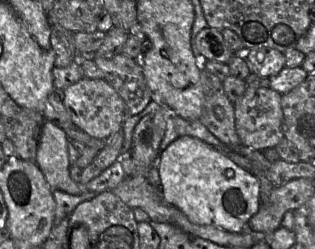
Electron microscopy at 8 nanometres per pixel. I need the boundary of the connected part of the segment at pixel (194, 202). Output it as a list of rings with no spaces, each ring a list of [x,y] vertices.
[[[178,137],[160,152],[157,167],[162,199],[177,207],[195,224],[240,233],[261,207],[257,177],[200,139]]]

